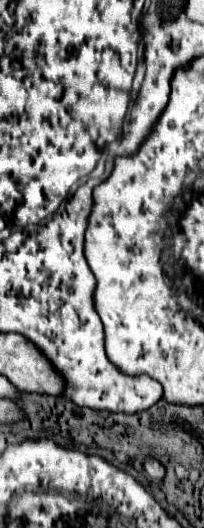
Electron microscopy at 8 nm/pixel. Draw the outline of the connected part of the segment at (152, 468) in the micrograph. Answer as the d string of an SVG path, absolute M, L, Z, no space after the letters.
M147 457L147 459L143 461L143 469L145 469L147 475L151 475L153 481L163 479L163 475L165 475L165 467L161 465L161 461L157 461L157 459L153 459L153 457Z

